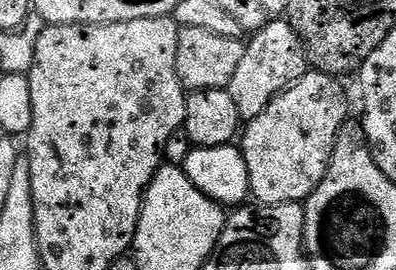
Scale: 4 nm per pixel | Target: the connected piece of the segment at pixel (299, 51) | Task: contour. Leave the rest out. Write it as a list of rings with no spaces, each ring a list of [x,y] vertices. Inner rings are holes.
[[[270,19],[264,28],[253,34],[251,41],[245,42],[246,50],[244,59],[232,75],[230,94],[236,103],[236,111],[240,111],[243,122],[249,123],[272,103],[288,87],[292,87],[311,68],[309,57],[306,56],[306,48],[291,27],[290,22],[285,19]]]

